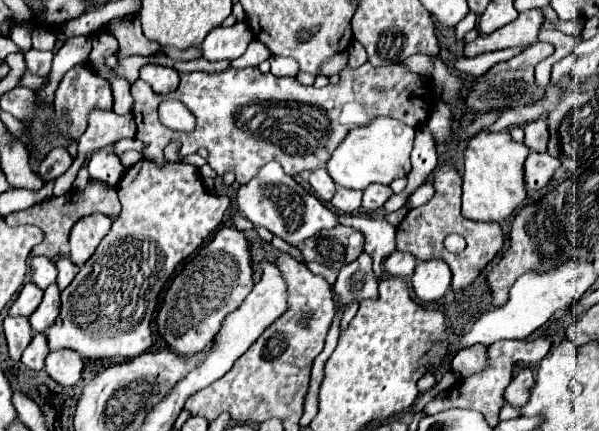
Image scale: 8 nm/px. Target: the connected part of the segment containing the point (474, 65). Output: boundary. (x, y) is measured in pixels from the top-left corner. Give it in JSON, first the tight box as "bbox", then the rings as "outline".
{"bbox":[454,48,524,76],"outline":[[[510,48],[510,50],[500,50],[500,52],[488,52],[488,54],[482,54],[482,56],[476,56],[476,58],[458,58],[454,62],[454,68],[458,68],[458,72],[462,74],[472,74],[472,76],[482,76],[490,66],[494,66],[496,62],[502,62],[502,60],[508,60],[512,58],[512,54],[520,52],[524,48]]]}

